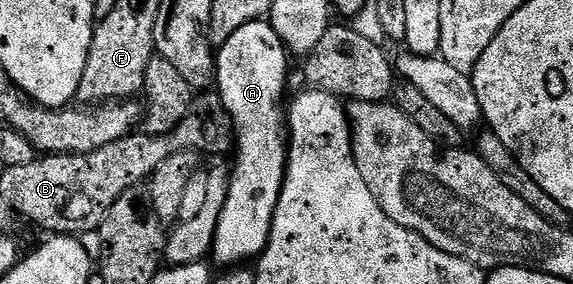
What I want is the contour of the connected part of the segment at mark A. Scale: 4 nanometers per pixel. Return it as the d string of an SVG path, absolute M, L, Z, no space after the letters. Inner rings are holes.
M264 19L255 21L254 23L246 23L246 27L238 27L238 31L234 31L234 35L230 35L230 39L226 39L219 46L216 53L216 80L215 88L220 94L222 103L226 107L226 111L232 116L232 126L236 128L236 139L234 142L234 158L236 157L236 166L231 166L230 180L228 183L228 194L226 195L226 203L222 207L222 215L218 219L218 231L214 235L214 243L212 244L211 256L216 257L216 261L220 267L240 267L245 263L251 262L253 259L259 258L268 246L270 239L270 231L272 230L272 220L274 219L274 211L278 207L278 199L280 192L284 186L284 172L288 169L288 142L289 134L286 132L286 109L280 106L284 101L284 84L288 81L288 57L289 50L284 44L284 40L276 34L274 27Z

